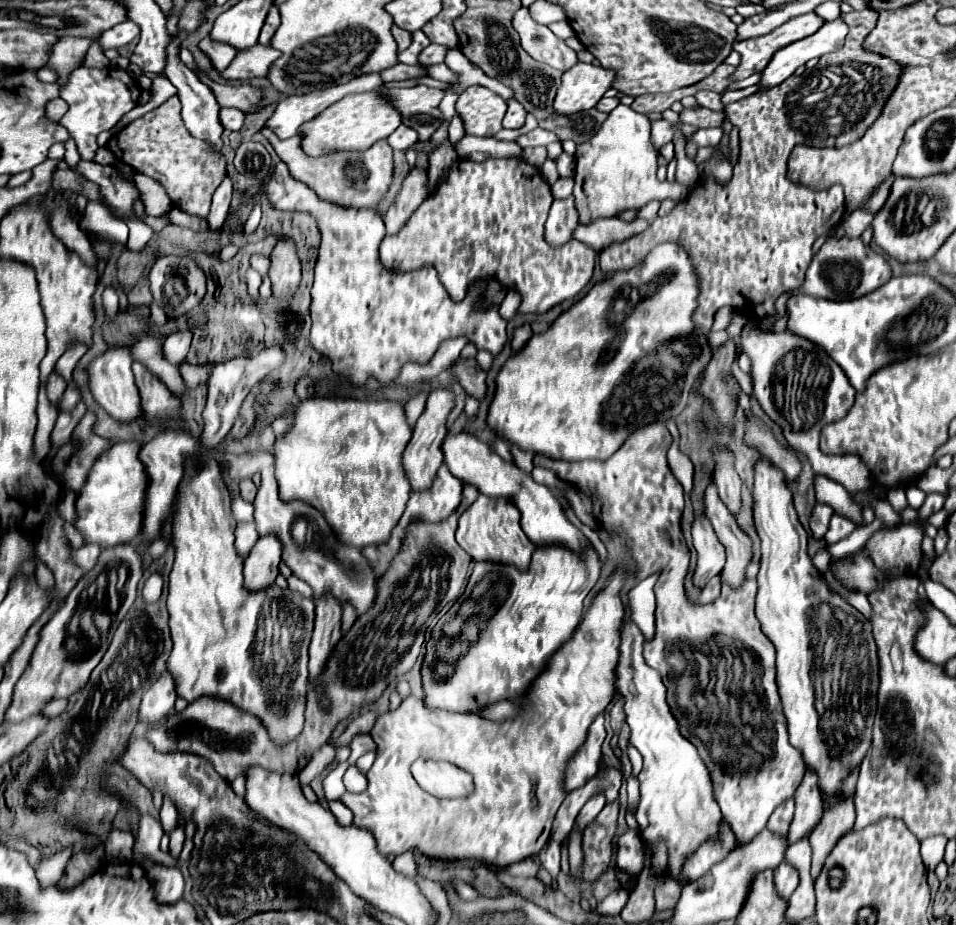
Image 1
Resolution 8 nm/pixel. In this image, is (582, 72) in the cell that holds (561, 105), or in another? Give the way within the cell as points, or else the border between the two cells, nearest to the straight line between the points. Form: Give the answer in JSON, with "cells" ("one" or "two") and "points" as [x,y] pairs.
{"cells":"one","points":[[573,98]]}

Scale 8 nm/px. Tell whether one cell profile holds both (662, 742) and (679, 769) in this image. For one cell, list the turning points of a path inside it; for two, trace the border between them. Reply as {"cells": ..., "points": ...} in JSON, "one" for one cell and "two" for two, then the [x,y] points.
{"cells":"one","points":[[675,756]]}

